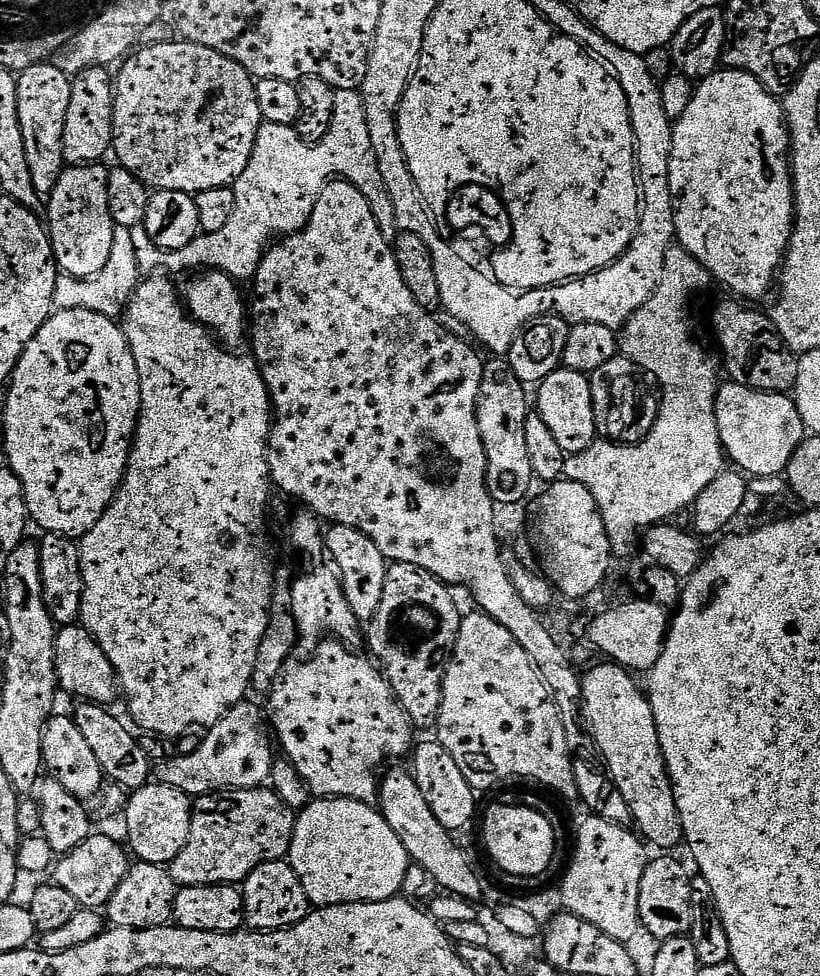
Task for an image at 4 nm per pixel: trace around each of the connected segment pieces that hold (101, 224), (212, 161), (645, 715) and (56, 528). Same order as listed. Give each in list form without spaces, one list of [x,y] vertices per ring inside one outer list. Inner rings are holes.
[[[103,163],[82,164],[65,167],[55,181],[56,189],[52,197],[47,197],[48,220],[52,251],[56,257],[56,266],[61,273],[72,275],[78,279],[90,279],[98,276],[106,262],[110,259],[111,246],[114,244],[116,225],[112,223],[112,201],[110,199],[110,172],[104,169]]]
[[[173,40],[170,42],[153,43],[149,47],[150,48],[141,47],[139,51],[123,65],[125,68],[121,70],[120,76],[118,72],[118,81],[114,86],[116,93],[116,110],[114,112],[114,118],[112,119],[112,150],[114,156],[116,152],[117,158],[124,163],[121,164],[123,169],[127,172],[132,172],[152,190],[159,190],[161,192],[190,192],[195,194],[205,192],[206,190],[227,188],[235,185],[250,162],[250,156],[254,150],[256,139],[258,138],[258,130],[262,123],[260,107],[258,106],[258,94],[256,93],[256,80],[245,68],[238,66],[238,62],[226,58],[218,50],[210,50],[206,46],[196,44],[192,41]]]
[[[596,664],[582,676],[582,711],[592,738],[618,793],[636,819],[639,835],[656,850],[672,850],[682,840],[680,815],[674,802],[672,780],[660,749],[658,726],[645,689],[636,685],[637,677],[622,664]],[[628,800],[628,804],[627,804]],[[652,843],[652,844],[651,844]]]
[[[62,309],[60,311],[53,311],[52,317],[47,320],[42,326],[42,330],[38,330],[36,337],[28,344],[27,350],[24,352],[19,363],[16,364],[16,369],[12,371],[12,378],[10,381],[10,387],[7,389],[8,401],[4,404],[4,452],[8,455],[6,460],[7,467],[11,468],[14,474],[18,474],[18,478],[24,486],[24,497],[28,503],[28,514],[29,517],[34,521],[40,528],[45,528],[48,532],[61,532],[61,537],[64,538],[80,538],[83,537],[84,533],[89,532],[94,525],[98,522],[98,518],[102,518],[102,514],[110,506],[110,502],[116,497],[116,491],[119,490],[120,484],[124,481],[124,471],[128,469],[128,453],[132,450],[132,442],[136,435],[136,423],[140,417],[140,375],[138,374],[138,366],[136,365],[136,359],[132,353],[132,345],[130,343],[129,333],[123,332],[119,328],[120,325],[115,319],[110,317],[103,317],[102,314],[96,314],[92,310],[84,309]]]

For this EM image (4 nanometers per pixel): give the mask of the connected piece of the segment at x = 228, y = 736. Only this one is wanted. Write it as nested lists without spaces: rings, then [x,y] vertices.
[[[248,703],[234,705],[217,724],[211,725],[206,732],[208,737],[193,752],[185,756],[173,754],[161,759],[154,768],[155,779],[159,783],[174,786],[189,798],[210,796],[213,792],[233,788],[259,788],[267,785],[268,775],[272,772],[274,740],[262,708],[260,713],[258,705]]]

